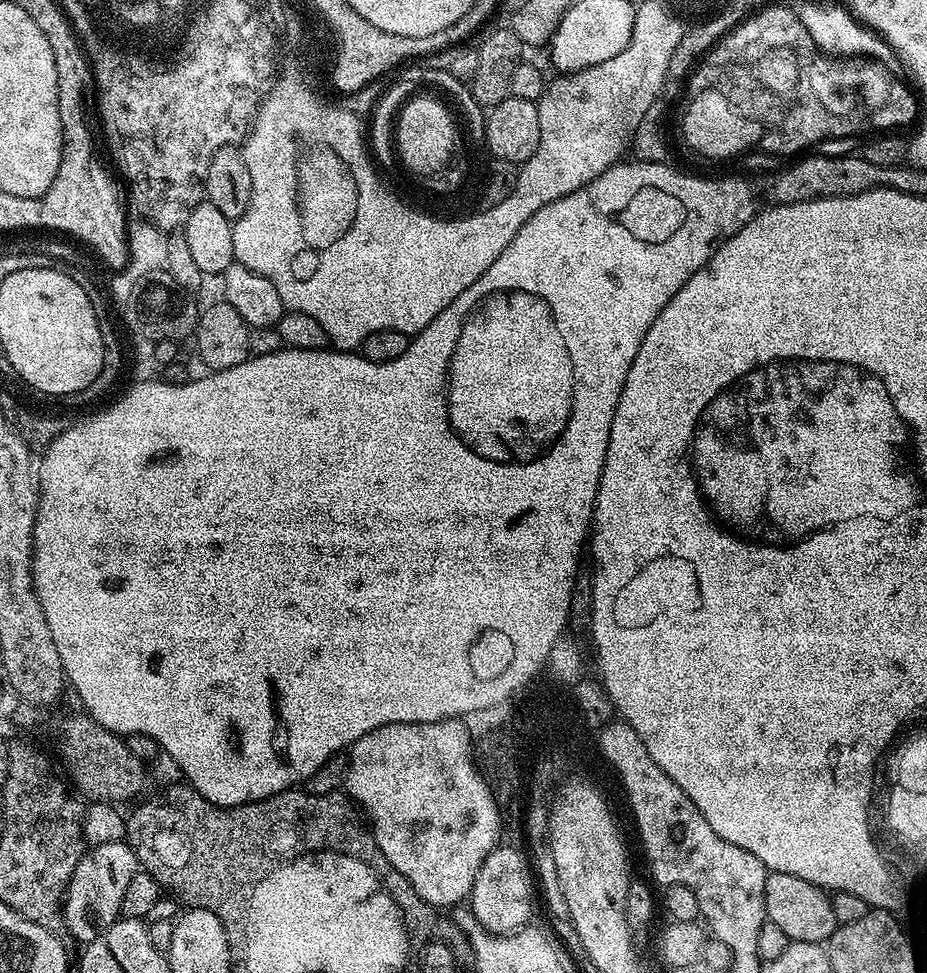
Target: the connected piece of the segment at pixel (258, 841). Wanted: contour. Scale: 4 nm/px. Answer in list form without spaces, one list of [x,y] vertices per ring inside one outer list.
[[[179,782],[163,789],[164,793],[161,796],[156,796],[152,800],[152,808],[140,808],[133,816],[127,817],[128,831],[126,833],[126,843],[134,850],[139,867],[148,872],[155,878],[161,886],[161,889],[173,892],[178,899],[184,903],[184,906],[193,908],[209,908],[211,912],[215,912],[221,918],[228,918],[232,912],[232,899],[236,896],[236,884],[248,884],[247,886],[255,885],[256,881],[264,879],[271,874],[277,866],[289,861],[295,860],[297,856],[311,854],[314,852],[337,852],[338,854],[346,854],[350,858],[358,858],[362,862],[369,864],[377,876],[383,882],[390,895],[394,898],[394,902],[400,907],[400,912],[403,914],[405,921],[421,920],[424,924],[436,924],[440,920],[441,913],[433,909],[432,905],[427,904],[423,898],[414,890],[414,886],[410,886],[410,882],[406,882],[406,878],[402,874],[398,874],[398,870],[394,870],[394,866],[390,866],[390,862],[382,854],[382,850],[378,846],[378,842],[372,836],[371,827],[362,819],[361,813],[358,811],[357,805],[353,803],[347,795],[333,794],[330,796],[319,796],[313,792],[304,790],[289,790],[279,792],[273,796],[268,796],[264,800],[252,800],[249,804],[239,804],[233,808],[219,808],[217,804],[212,804],[202,794],[198,794],[196,789],[189,786],[187,783]]]

